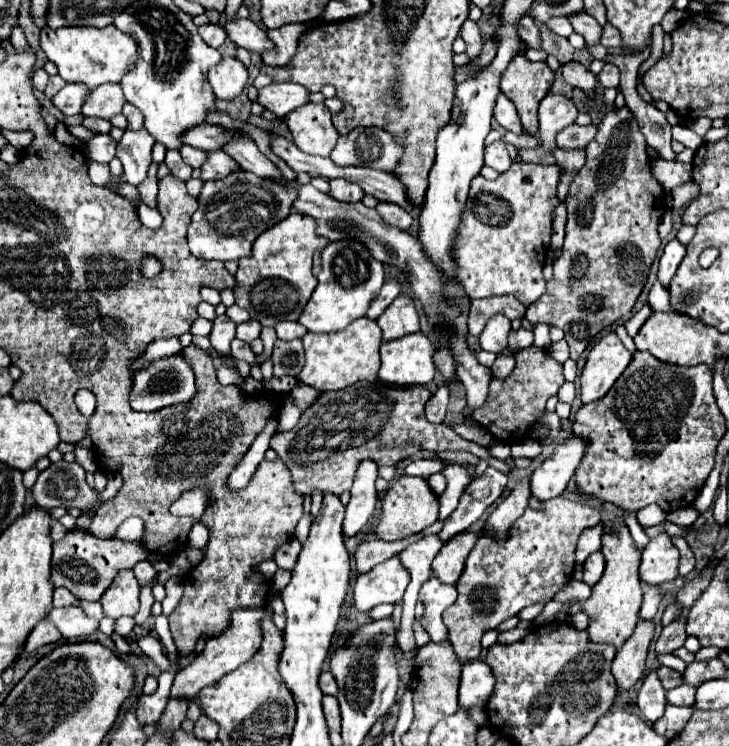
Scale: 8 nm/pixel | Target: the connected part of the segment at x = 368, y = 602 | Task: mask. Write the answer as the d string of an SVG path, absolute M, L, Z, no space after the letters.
M400 556L376 564L370 572L360 574L354 588L354 604L360 612L370 612L374 606L384 602L400 602L410 582L408 570L400 564Z

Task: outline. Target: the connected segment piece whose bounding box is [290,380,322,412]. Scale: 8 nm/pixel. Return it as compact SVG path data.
M296 380L294 388L290 390L290 398L294 400L294 404L296 404L296 408L298 408L300 412L308 410L308 408L320 398L320 394L322 394L322 390L316 390L316 388L300 382L300 380Z

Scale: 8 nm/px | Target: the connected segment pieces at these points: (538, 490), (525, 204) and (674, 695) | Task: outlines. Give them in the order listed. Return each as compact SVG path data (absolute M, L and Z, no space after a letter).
M568 436L568 440L562 442L556 452L534 470L530 480L532 496L542 502L560 496L574 476L580 458L584 456L584 446L586 442L578 436Z
M514 162L512 168L500 174L496 180L486 180L484 176L476 176L472 180L464 218L460 222L460 230L454 246L456 262L460 262L460 278L464 278L464 286L470 298L512 294L528 306L544 294L546 282L542 278L542 268L548 260L552 216L554 216L554 208L558 206L558 198L556 198L558 174L560 168L556 164Z
M676 686L666 692L666 698L674 706L692 706L696 702L696 688L694 686Z

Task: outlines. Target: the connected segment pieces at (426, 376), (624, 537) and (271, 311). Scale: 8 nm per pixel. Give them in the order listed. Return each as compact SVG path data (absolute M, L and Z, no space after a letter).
M422 332L392 340L392 342L384 342L380 346L380 358L382 358L382 366L378 372L378 378L386 384L396 384L396 386L414 386L414 384L428 384L434 378L436 366L432 366L432 342L428 342L428 338Z
M606 516L604 518L604 536L602 536L602 554L606 558L606 570L598 584L592 588L592 596L588 600L570 600L570 602L560 603L550 601L544 610L534 619L533 625L543 626L555 620L556 614L564 606L578 604L584 614L588 614L590 624L586 628L590 642L596 644L610 644L616 646L616 650L630 638L636 622L638 622L638 612L642 604L642 588L640 588L640 578L638 578L638 564L640 564L640 552L636 550L636 544L624 524L622 518L618 516Z
M292 212L272 228L264 230L252 246L252 256L238 262L234 296L240 308L246 308L262 326L274 326L282 320L298 320L310 300L318 280L312 274L312 258L328 246L328 238L316 234L316 220Z

